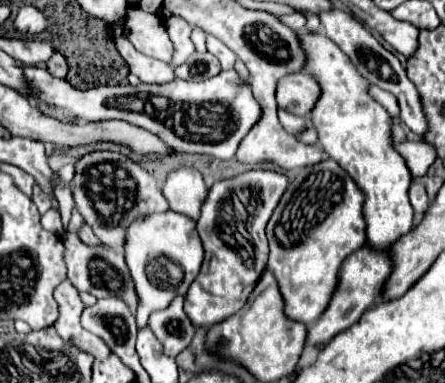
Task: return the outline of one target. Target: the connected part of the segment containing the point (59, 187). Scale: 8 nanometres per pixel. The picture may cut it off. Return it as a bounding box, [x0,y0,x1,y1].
[55,183,75,229]

